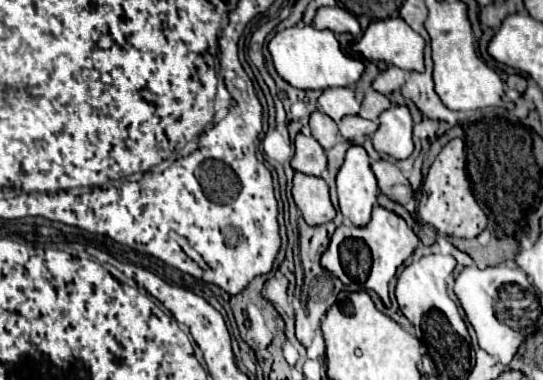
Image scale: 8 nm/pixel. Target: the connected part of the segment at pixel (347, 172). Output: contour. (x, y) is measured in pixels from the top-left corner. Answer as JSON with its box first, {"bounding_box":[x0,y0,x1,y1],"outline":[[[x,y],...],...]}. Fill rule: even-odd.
{"bounding_box":[337,145,379,227],"outline":[[[359,145],[349,147],[345,163],[337,173],[337,195],[343,217],[347,217],[355,227],[369,223],[371,207],[377,201],[379,187],[369,167],[369,155]]]}

